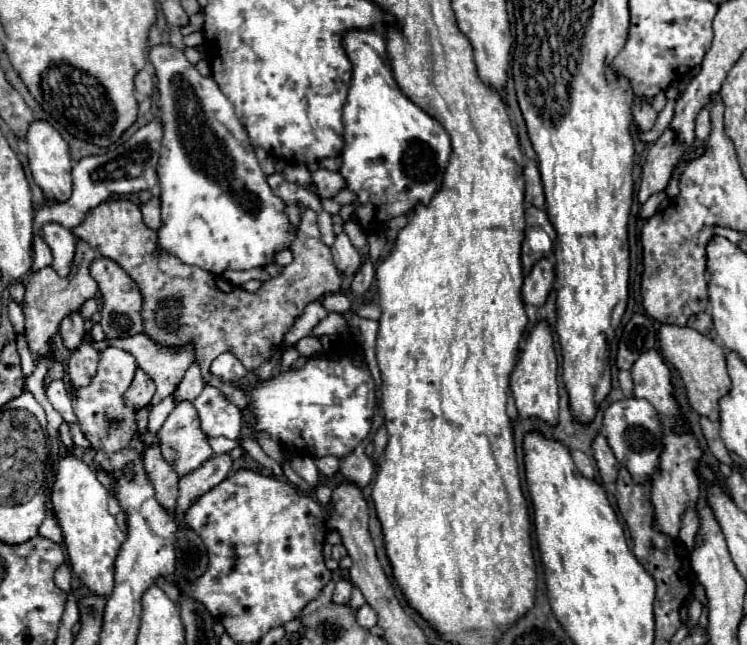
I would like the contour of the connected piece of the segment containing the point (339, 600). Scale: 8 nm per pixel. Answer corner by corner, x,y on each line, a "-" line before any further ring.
337,581
337,585
335,585
335,593
333,593
333,603
337,603
337,605
345,605
345,603
349,603
349,599
351,599
351,589
353,589
353,585
349,583
349,581

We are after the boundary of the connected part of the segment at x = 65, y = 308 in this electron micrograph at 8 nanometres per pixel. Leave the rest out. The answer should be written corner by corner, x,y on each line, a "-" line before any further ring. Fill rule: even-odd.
77,241
75,261
69,277
59,277
51,267
45,267
41,271
31,273
29,283
25,285
25,297
23,297
23,315
25,315
25,339
29,345
29,351
35,359
51,357
53,355
53,339
59,333
59,325
65,317
71,313
79,313
83,303
87,299
93,299
97,295
97,283
89,275
89,265
95,259
95,249
85,245
85,241

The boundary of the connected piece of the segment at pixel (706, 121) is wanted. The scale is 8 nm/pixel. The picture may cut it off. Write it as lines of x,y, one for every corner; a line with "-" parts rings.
703,109
697,115
697,127
695,127
695,137
699,141
707,141
711,135
711,119
709,119
709,109

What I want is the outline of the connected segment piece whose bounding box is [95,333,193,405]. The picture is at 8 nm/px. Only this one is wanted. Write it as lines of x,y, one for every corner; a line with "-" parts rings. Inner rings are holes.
143,333
125,339
103,339
95,343
97,351
103,351
107,347
119,347
131,353
137,361
137,367
155,381
157,391
149,405
157,405
159,401
169,397
193,363
193,357
189,357
189,353
165,353
165,349
157,349
157,345
153,345
153,341
149,341
149,337
145,337

